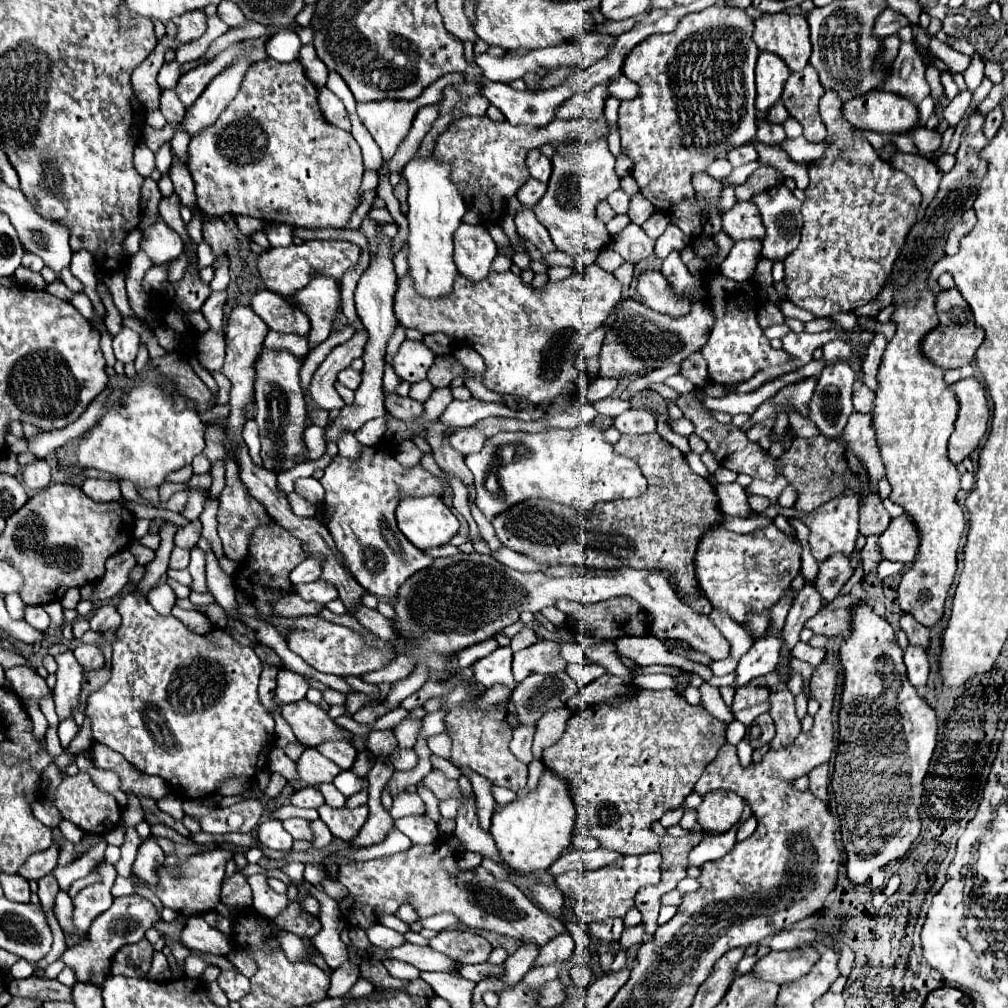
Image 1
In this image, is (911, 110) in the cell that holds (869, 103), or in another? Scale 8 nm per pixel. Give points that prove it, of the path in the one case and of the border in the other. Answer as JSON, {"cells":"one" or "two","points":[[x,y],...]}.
{"cells":"one","points":[[870,108],[902,123]]}

